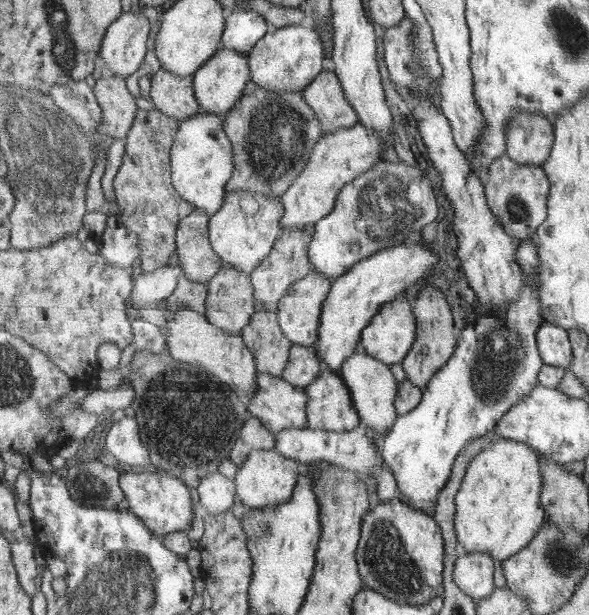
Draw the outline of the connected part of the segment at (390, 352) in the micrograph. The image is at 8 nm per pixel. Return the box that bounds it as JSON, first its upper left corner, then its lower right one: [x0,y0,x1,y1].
[361,298,416,366]

